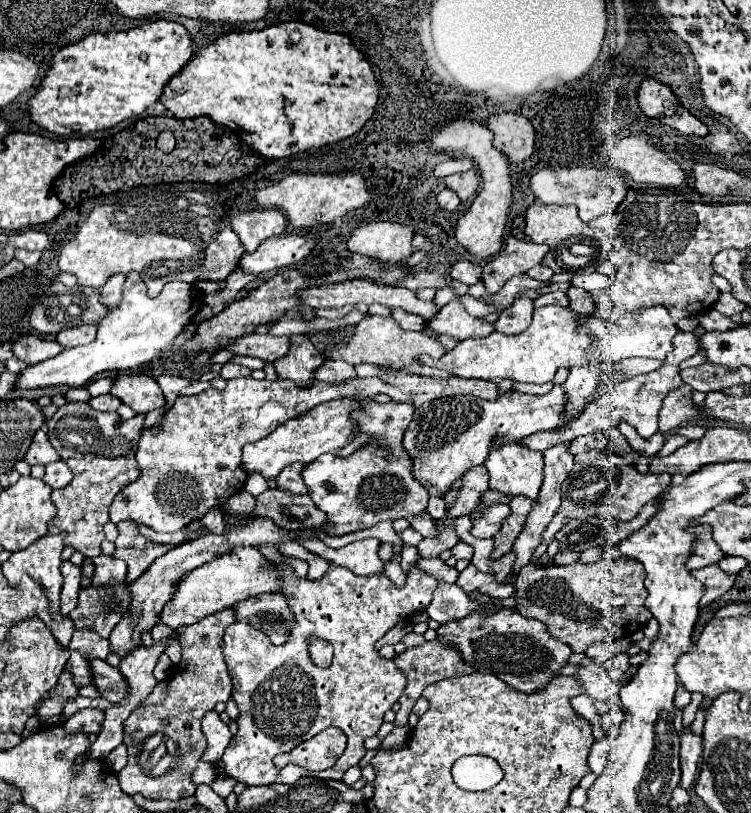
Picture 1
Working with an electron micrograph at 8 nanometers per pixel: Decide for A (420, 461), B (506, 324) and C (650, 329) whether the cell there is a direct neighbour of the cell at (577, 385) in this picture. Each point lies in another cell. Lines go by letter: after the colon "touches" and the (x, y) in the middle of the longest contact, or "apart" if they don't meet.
A: touches (566, 402)
B: apart
C: touches (586, 365)

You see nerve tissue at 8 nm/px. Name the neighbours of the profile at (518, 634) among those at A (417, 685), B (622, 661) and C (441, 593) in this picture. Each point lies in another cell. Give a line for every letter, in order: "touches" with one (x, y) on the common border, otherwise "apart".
A: touches (458, 652)
B: apart
C: touches (461, 618)

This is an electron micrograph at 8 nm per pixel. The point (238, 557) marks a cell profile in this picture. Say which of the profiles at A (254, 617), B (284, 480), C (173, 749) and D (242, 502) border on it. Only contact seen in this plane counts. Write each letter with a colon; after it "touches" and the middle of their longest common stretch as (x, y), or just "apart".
A: touches (255, 595)
B: apart
C: touches (204, 617)
D: apart

